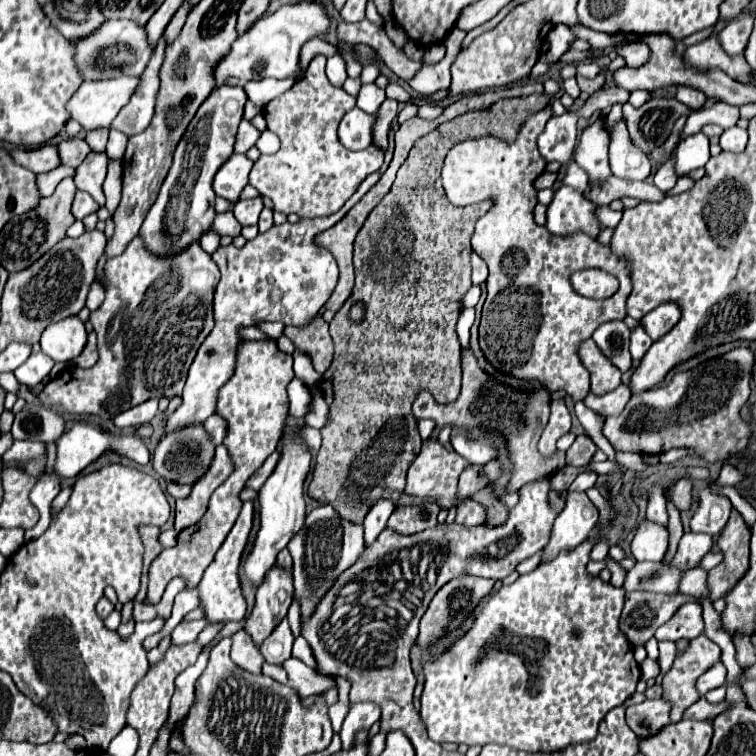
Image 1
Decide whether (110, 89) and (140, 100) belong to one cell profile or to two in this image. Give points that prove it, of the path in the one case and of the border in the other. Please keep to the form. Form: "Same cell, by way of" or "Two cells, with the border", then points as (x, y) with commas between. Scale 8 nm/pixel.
Two cells, with the border (111, 127), (114, 118), (129, 102), (130, 96), (139, 84), (139, 77)

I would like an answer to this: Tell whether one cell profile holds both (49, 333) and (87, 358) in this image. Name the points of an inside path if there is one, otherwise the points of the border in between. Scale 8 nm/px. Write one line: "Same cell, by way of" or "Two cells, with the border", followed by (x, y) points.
Two cells, with the border (72, 364), (72, 362), (77, 358), (77, 355), (80, 355), (82, 353), (82, 350), (84, 349), (84, 346), (87, 342), (87, 334)

